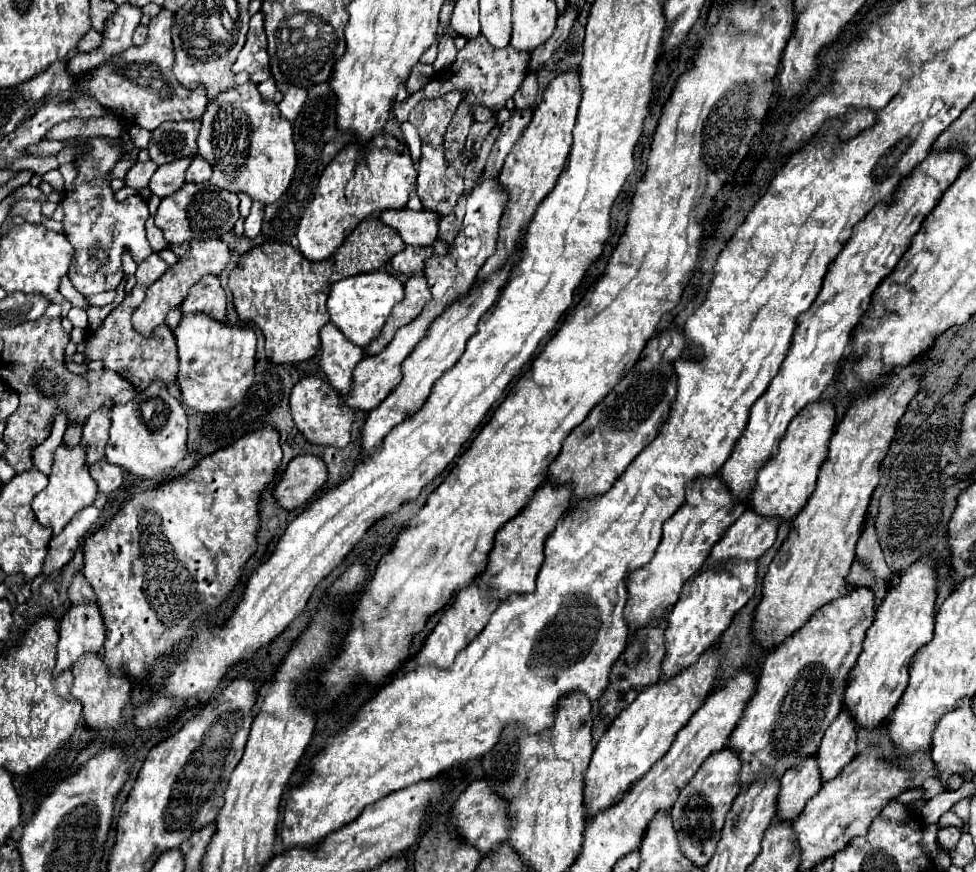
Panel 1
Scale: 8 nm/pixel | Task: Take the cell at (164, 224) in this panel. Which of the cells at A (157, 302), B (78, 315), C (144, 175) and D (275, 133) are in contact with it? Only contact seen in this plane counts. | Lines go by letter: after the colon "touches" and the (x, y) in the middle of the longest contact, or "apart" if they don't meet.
A: touches (204, 239)
B: apart
C: apart
D: touches (222, 189)

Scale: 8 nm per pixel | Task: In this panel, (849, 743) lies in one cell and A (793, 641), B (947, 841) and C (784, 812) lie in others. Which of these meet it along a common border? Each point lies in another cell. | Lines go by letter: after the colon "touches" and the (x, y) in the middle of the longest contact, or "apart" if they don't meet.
A: touches (826, 729)
B: apart
C: touches (818, 767)

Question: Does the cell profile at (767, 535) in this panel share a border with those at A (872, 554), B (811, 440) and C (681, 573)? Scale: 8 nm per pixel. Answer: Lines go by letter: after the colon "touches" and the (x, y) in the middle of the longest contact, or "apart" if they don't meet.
A: apart
B: touches (763, 514)
C: touches (723, 533)

